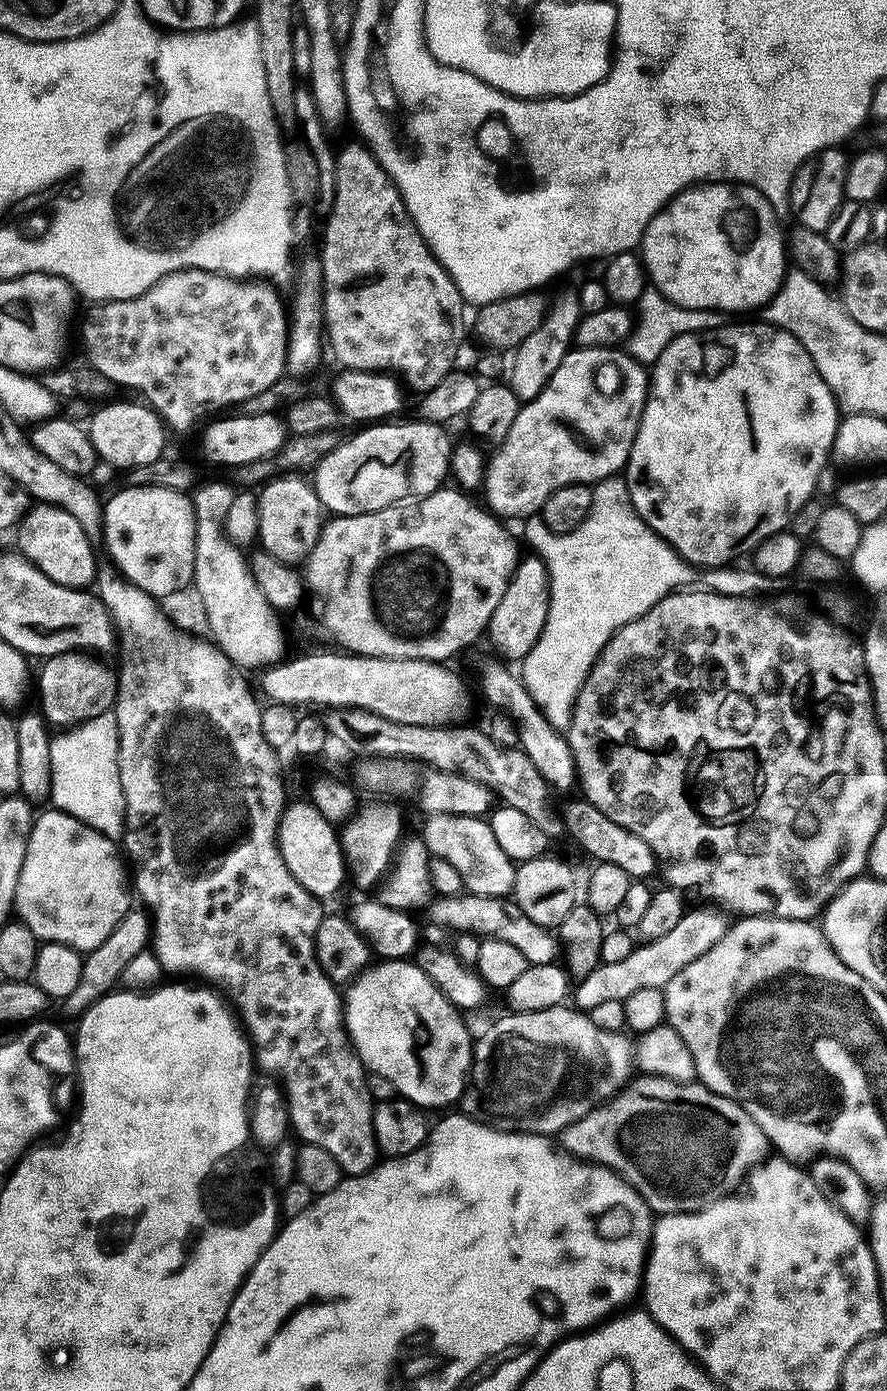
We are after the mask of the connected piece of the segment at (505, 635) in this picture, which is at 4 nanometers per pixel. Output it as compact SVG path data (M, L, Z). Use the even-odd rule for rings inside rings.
M539 555L521 559L516 565L512 581L508 583L506 594L502 594L502 602L494 606L494 614L488 619L486 636L492 639L492 644L501 652L499 655L505 661L523 661L524 655L538 642L542 630L546 626L548 613L548 569Z

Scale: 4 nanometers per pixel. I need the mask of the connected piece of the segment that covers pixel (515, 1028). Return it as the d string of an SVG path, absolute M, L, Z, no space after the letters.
M557 1006L507 1015L494 1021L481 1036L475 1037L470 1075L458 1101L459 1107L464 1107L461 1109L477 1108L485 1121L520 1120L514 1124L515 1131L552 1138L603 1104L633 1075L634 1048L627 1040L629 1037L619 1032L598 1030L588 1015L575 1007Z

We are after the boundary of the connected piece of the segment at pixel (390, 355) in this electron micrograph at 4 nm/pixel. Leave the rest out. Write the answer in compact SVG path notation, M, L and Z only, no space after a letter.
M348 144L335 153L334 206L323 221L324 249L318 253L318 259L324 274L326 344L345 369L395 374L405 385L408 383L423 394L453 371L455 364L452 363L460 352L460 339L464 336L466 301L451 274L428 249L428 243L406 210L400 191L376 161L373 149L360 144Z

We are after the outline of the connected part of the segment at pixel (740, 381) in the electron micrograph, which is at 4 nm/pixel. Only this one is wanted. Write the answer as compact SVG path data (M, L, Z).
M736 322L736 340L740 340L740 352L736 352L736 356L740 356L740 360L748 356L748 364L752 364L752 360L760 356L760 360L756 360L756 368L760 368L760 372L752 372L752 368L748 368L748 372L650 372L648 398L644 402L640 425L628 455L626 479L628 493L633 506L636 507L636 513L680 556L698 566L727 565L731 561L728 559L735 554L736 547L747 536L752 539L752 542L759 542L767 536L773 536L775 532L785 531L789 527L793 514L804 503L813 499L817 491L818 476L829 463L832 443L836 437L838 423L836 397L819 373L814 358L807 352L798 337L788 333L786 329L765 322L757 323Z

